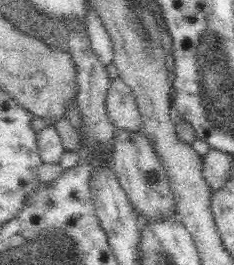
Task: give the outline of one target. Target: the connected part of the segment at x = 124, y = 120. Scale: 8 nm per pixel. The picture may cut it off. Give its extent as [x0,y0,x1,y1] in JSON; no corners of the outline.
[105,75,143,131]

